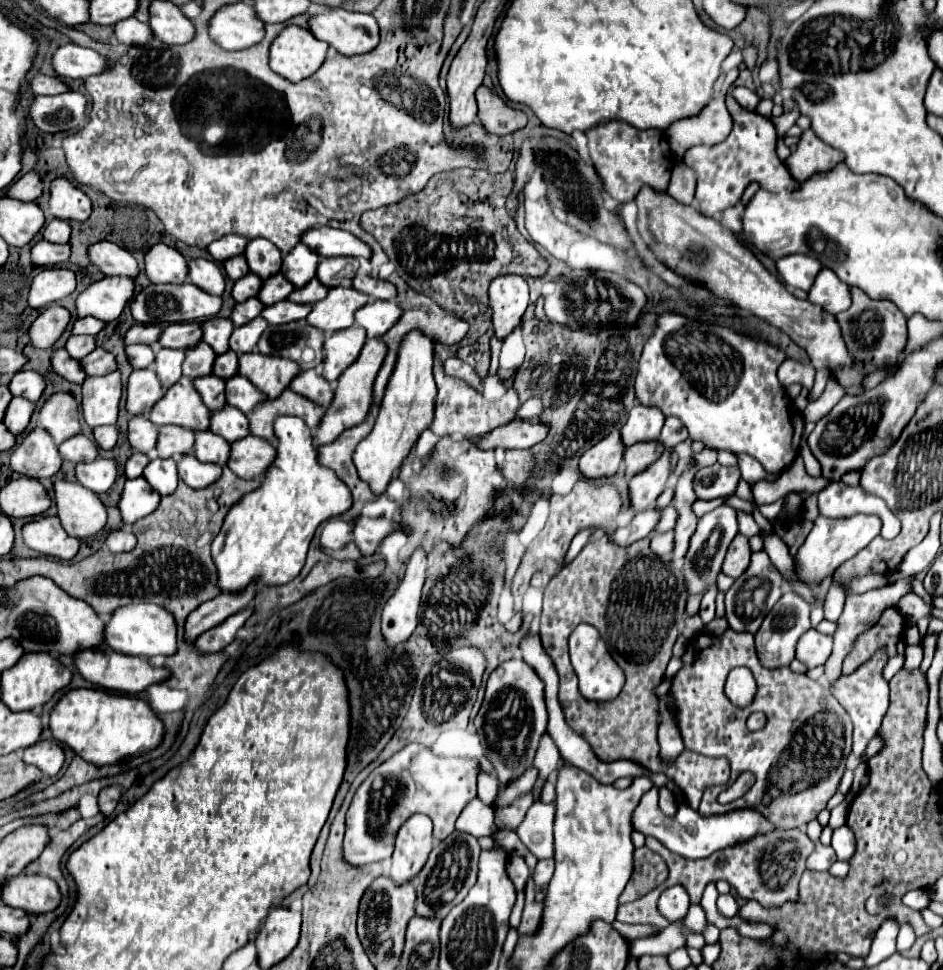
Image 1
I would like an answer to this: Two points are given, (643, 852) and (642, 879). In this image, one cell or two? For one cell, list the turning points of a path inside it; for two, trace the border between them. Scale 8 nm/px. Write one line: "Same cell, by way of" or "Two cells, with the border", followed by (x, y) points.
Same cell, by way of (646, 865)

